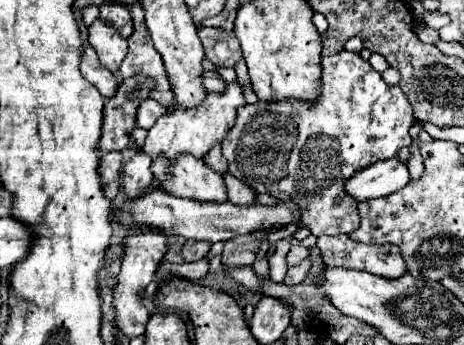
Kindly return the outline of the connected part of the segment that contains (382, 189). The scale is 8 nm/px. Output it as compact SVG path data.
M394 156L390 160L380 160L356 172L356 176L352 176L346 182L346 192L352 194L356 200L368 200L398 192L408 182L410 182L408 162Z

